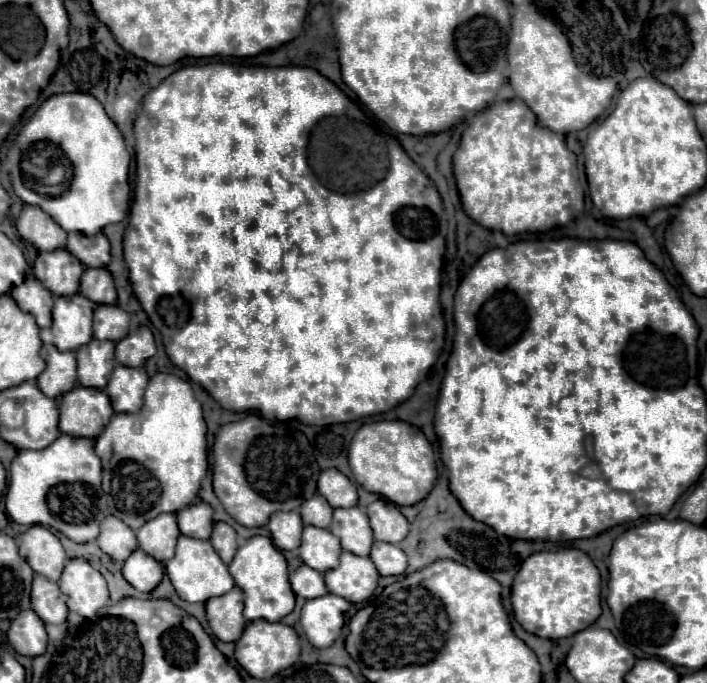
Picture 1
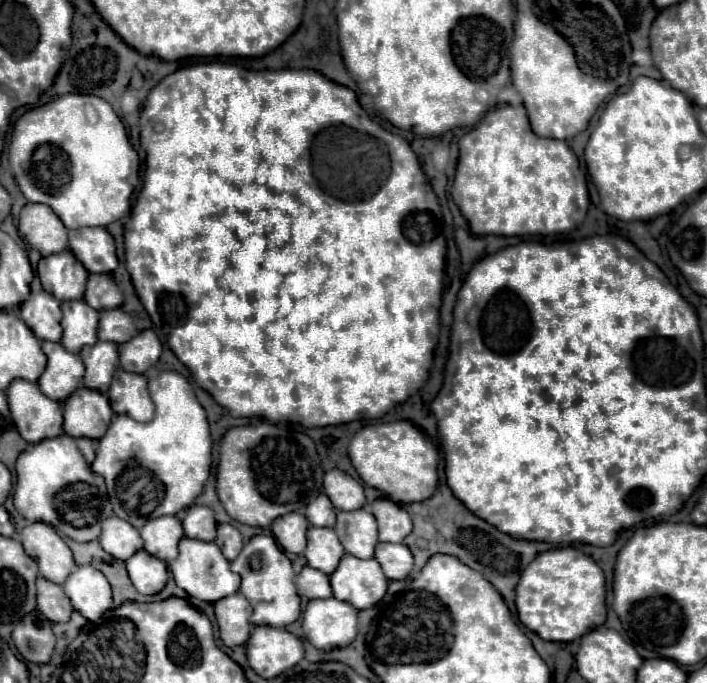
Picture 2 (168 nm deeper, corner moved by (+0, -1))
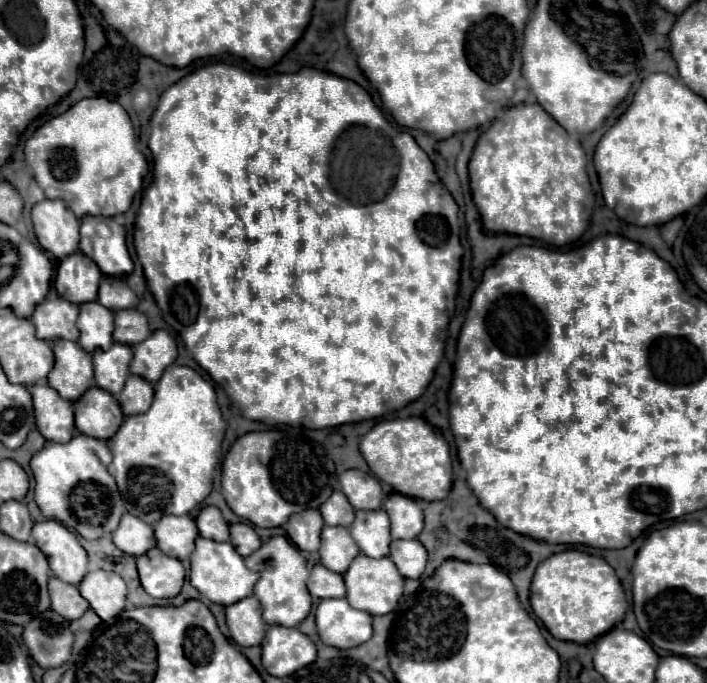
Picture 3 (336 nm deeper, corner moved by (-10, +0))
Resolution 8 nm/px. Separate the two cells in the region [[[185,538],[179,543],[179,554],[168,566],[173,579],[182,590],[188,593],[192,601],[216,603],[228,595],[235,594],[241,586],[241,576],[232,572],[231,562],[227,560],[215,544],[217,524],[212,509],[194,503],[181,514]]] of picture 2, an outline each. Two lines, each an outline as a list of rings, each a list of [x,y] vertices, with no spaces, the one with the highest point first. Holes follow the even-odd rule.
[[[194,503],[181,514],[185,537],[202,542],[213,542],[217,537],[217,524],[212,509]]]
[[[182,538],[178,557],[168,567],[176,585],[187,592],[192,601],[216,603],[238,592],[241,586],[241,576],[232,572],[231,562],[225,558],[215,541],[202,542],[192,538]]]

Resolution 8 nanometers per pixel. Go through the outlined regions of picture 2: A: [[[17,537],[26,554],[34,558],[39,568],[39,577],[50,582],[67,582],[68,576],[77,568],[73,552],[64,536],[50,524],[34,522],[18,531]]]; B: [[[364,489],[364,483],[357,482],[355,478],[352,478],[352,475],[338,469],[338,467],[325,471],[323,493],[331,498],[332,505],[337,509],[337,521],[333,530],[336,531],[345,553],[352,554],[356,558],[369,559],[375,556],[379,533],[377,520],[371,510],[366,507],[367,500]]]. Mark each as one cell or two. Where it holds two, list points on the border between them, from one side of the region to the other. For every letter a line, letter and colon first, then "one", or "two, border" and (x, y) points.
A: one
B: two, border (365, 506), (352, 510), (337, 511)

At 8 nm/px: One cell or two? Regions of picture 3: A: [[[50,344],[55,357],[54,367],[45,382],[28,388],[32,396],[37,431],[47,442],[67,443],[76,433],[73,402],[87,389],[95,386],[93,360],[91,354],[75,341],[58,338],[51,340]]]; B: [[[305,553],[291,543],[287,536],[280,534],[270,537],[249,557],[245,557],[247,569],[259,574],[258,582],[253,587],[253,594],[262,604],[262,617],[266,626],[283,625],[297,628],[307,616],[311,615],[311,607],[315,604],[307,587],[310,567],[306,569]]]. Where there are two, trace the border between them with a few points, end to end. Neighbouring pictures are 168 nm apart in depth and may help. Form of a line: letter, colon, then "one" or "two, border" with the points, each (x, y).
A: two, border (45, 382), (61, 396), (72, 402)
B: one

